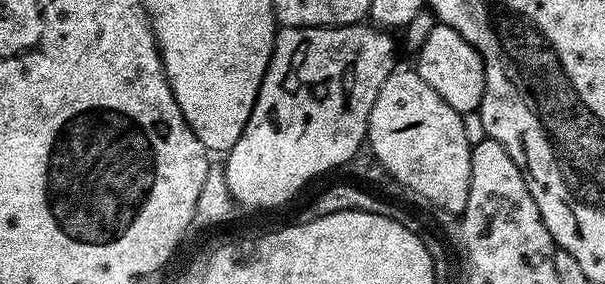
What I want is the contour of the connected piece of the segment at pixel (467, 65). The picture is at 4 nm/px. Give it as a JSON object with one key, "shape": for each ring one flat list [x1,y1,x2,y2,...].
{"shape":[[438,22,427,42,423,42,421,49,415,53,415,60,415,71,421,75,423,82,427,82,427,86,431,86,431,90,435,90,435,94,439,94,439,98,443,98,443,102,447,102,447,106,462,114,480,109,485,89,485,63,479,50,475,50,475,46,471,46,471,42,467,42,459,30,451,30,451,26]]}

